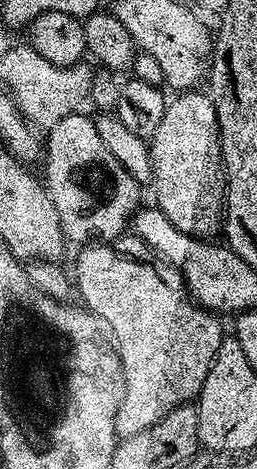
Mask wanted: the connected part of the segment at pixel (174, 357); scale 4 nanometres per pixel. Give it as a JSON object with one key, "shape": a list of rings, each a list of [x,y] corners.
{"shape":[[[126,213],[122,227],[114,235],[85,236],[84,240],[72,236],[68,239],[71,247],[79,252],[78,266],[68,282],[71,287],[70,302],[81,302],[91,312],[103,316],[108,326],[115,330],[124,374],[124,398],[116,411],[115,420],[118,438],[140,434],[140,430],[156,426],[156,422],[160,422],[160,418],[172,409],[191,403],[204,386],[204,378],[208,378],[216,350],[220,350],[224,339],[222,324],[218,321],[221,319],[192,299],[179,272],[166,261],[157,259],[139,236],[125,234],[132,219],[133,216]]]}

